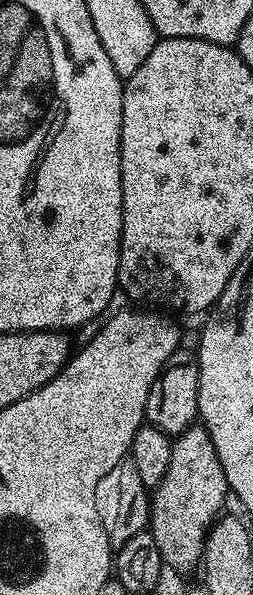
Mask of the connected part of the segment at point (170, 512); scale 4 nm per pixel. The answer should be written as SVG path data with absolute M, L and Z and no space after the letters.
M194 424L176 437L172 445L167 472L150 499L149 531L166 565L177 572L189 572L202 563L209 529L222 513L229 491L214 443L202 425Z

